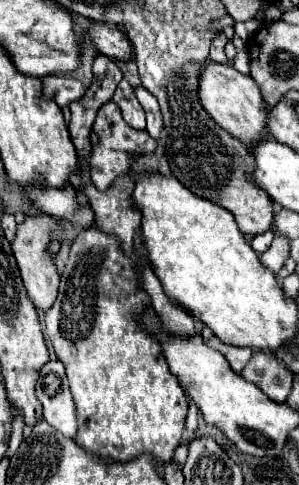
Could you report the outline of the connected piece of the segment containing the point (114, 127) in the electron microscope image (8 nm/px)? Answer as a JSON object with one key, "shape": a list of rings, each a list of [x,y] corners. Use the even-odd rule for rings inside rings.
{"shape":[[[112,101],[104,103],[98,109],[98,115],[94,121],[94,131],[98,135],[98,143],[92,145],[92,153],[90,153],[90,177],[96,185],[96,189],[100,189],[100,191],[110,187],[110,183],[118,175],[126,173],[136,155],[152,155],[156,151],[156,139],[152,139],[148,135],[148,131],[132,129],[120,115],[120,107],[116,107],[116,103],[112,103]]]}

